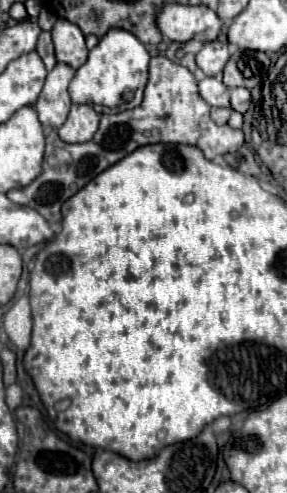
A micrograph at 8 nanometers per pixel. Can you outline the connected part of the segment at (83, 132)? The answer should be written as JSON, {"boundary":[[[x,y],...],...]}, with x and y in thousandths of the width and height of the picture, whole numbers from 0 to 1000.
{"boundary":[[[247,215],[233,247],[206,260],[206,280],[220,288],[310,288],[345,260],[345,231],[317,215]]]}

